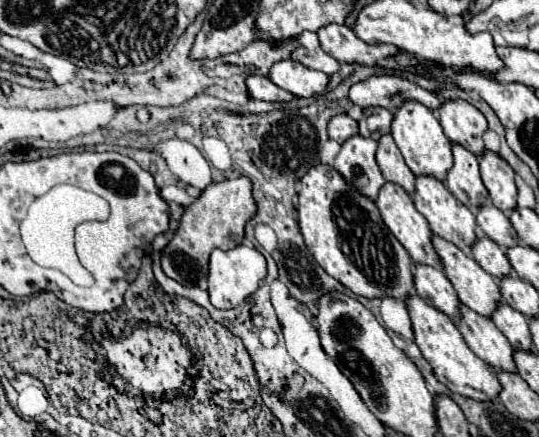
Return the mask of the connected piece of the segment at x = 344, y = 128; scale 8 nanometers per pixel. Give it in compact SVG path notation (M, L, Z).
M339 114L339 116L333 116L331 122L329 122L329 138L335 140L335 142L345 142L347 138L359 134L357 130L357 122L353 118L349 118L347 114Z

